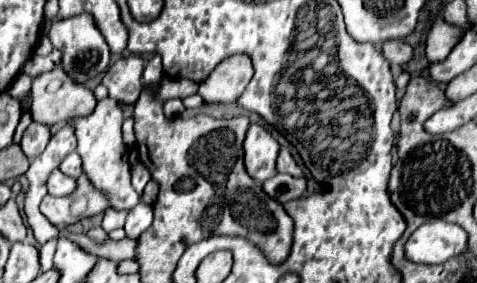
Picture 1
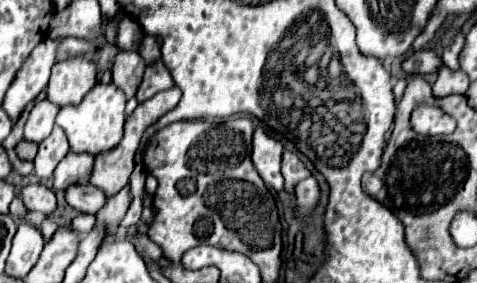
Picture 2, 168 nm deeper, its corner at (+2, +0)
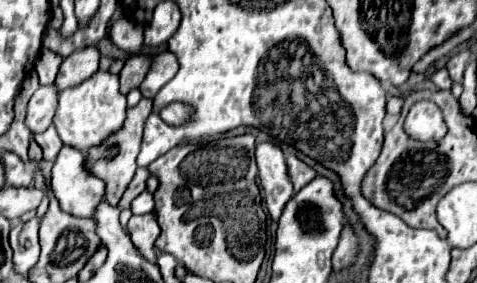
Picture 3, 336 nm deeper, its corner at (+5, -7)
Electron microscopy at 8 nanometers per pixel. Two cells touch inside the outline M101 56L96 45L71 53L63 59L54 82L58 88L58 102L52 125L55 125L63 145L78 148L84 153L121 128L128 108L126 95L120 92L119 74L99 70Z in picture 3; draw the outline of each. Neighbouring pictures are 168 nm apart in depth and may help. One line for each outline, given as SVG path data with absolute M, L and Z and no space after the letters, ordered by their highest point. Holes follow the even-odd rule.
M96 45L81 48L63 59L56 80L58 92L90 78L99 69L101 53Z
M97 69L90 78L58 92L56 113L52 122L63 145L87 153L88 148L101 144L106 136L123 125L128 104L120 92L119 74Z

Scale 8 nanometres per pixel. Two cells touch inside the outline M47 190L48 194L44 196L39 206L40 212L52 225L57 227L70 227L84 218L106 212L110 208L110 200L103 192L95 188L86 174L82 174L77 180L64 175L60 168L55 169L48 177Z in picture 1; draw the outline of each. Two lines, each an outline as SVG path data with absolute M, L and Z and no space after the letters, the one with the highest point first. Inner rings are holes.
M55 169L47 181L48 194L54 197L67 197L70 194L74 194L77 188L77 179L73 177L67 177L59 169Z
M82 174L77 180L74 194L67 197L54 197L47 194L39 208L52 225L70 227L84 218L106 212L110 208L110 200L95 188L86 174Z

